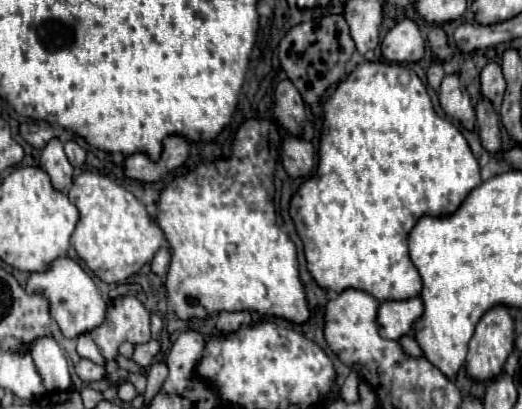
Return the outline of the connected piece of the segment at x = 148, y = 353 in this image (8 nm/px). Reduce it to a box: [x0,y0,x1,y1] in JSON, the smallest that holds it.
[132,338,162,368]

